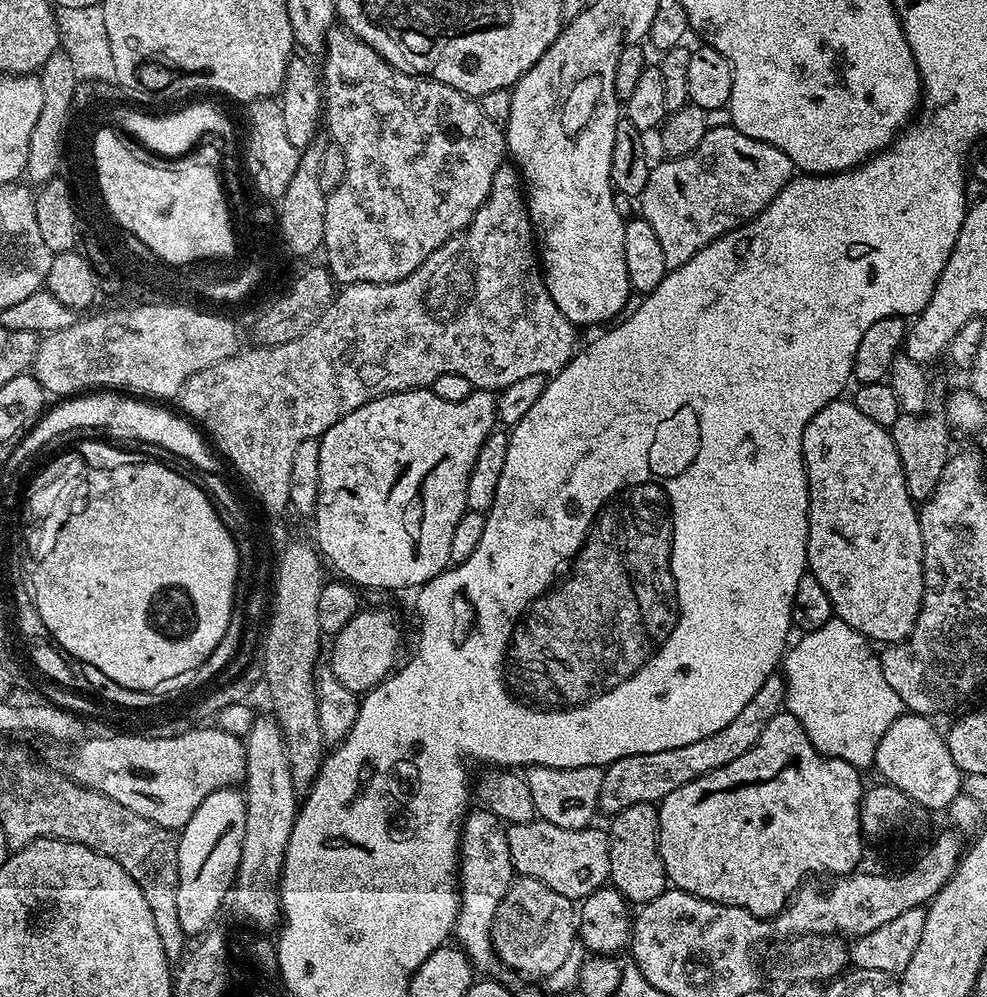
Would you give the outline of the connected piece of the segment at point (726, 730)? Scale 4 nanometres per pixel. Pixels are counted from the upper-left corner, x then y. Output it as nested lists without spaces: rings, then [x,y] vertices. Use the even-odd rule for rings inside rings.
[[[773,674],[742,706],[742,714],[730,722],[730,726],[722,726],[714,734],[706,738],[698,738],[698,742],[690,742],[690,746],[678,746],[674,750],[658,750],[654,754],[630,754],[626,758],[618,758],[613,764],[604,768],[604,781],[600,795],[599,811],[611,818],[616,813],[626,810],[626,806],[635,804],[656,804],[666,798],[678,786],[686,786],[686,782],[694,782],[707,772],[718,770],[718,766],[726,766],[726,762],[734,762],[738,754],[746,754],[754,742],[758,742],[758,734],[766,730],[766,722],[774,718],[785,707],[788,685],[785,677]]]

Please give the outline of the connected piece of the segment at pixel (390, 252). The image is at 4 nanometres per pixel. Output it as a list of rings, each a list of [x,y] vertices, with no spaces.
[[[336,26],[329,31],[322,59],[324,59],[322,87],[324,89],[326,128],[332,131],[331,139],[340,147],[342,154],[346,154],[346,178],[333,192],[327,193],[326,226],[322,245],[323,255],[328,255],[326,267],[332,273],[332,279],[340,286],[361,284],[362,282],[374,282],[375,284],[398,282],[402,278],[414,274],[414,270],[418,270],[418,266],[422,266],[422,262],[426,262],[426,258],[430,258],[430,254],[434,254],[434,250],[441,248],[450,237],[463,232],[465,226],[474,218],[474,214],[488,201],[494,176],[506,162],[505,129],[501,125],[499,128],[484,113],[484,108],[480,105],[483,103],[479,99],[454,90],[454,86],[446,86],[438,78],[400,71],[399,68],[381,58],[370,46],[366,46],[366,42],[362,42],[343,27]]]

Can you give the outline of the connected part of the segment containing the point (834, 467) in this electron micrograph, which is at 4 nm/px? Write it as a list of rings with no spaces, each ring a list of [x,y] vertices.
[[[841,398],[832,400],[806,426],[802,434],[802,454],[804,455],[804,469],[808,475],[808,566],[807,571],[818,582],[822,582],[822,590],[832,603],[835,619],[846,622],[855,632],[867,636],[869,641],[881,640],[881,645],[898,644],[907,640],[914,630],[914,622],[920,613],[920,604],[924,601],[924,554],[926,551],[926,533],[920,522],[917,501],[910,498],[906,490],[906,474],[902,474],[902,458],[898,458],[898,450],[892,441],[889,429],[878,426],[854,406],[851,399]]]

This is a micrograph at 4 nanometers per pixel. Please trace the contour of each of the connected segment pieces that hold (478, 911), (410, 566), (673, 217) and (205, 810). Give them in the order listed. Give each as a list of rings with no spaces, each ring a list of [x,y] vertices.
[[[487,807],[469,811],[460,825],[460,859],[458,861],[458,887],[460,889],[460,909],[456,915],[454,940],[461,952],[468,957],[468,963],[480,974],[492,974],[498,968],[496,951],[492,945],[492,923],[494,914],[506,898],[506,890],[510,890],[514,873],[510,862],[510,844],[506,842],[507,827],[503,820],[498,819]]]
[[[411,388],[405,392],[379,396],[376,400],[358,406],[358,410],[346,414],[346,418],[334,422],[330,430],[322,433],[319,437],[320,449],[318,450],[318,502],[314,513],[314,521],[316,520],[314,544],[320,556],[327,563],[329,560],[341,572],[337,573],[347,583],[360,590],[363,588],[412,588],[411,590],[416,590],[427,580],[433,580],[439,572],[449,567],[450,541],[454,535],[454,526],[458,526],[458,522],[468,511],[466,486],[470,482],[470,474],[482,450],[482,442],[486,442],[486,438],[498,424],[496,400],[497,393],[492,390],[474,390],[458,402],[446,402],[428,388]]]
[[[712,126],[709,127],[708,133],[702,138],[702,142],[698,142],[698,146],[694,146],[694,150],[690,150],[684,156],[664,158],[661,164],[657,164],[656,162],[651,165],[649,177],[646,179],[645,189],[642,190],[638,197],[638,212],[642,219],[650,222],[654,234],[658,237],[658,242],[662,245],[662,254],[666,254],[666,266],[669,270],[675,270],[686,266],[686,262],[690,262],[690,258],[694,258],[694,254],[698,254],[698,250],[702,250],[707,244],[717,240],[719,236],[725,236],[735,228],[741,228],[748,220],[753,220],[758,213],[766,210],[766,206],[778,194],[778,190],[782,190],[782,186],[786,186],[786,182],[791,180],[793,175],[794,166],[790,162],[790,158],[786,158],[786,154],[782,154],[782,150],[778,150],[761,140],[750,138],[746,134],[739,132],[737,128],[731,126],[716,128],[716,126]]]
[[[235,787],[219,788],[207,796],[194,810],[190,822],[186,822],[178,832],[178,922],[185,937],[199,937],[213,927],[220,903],[229,899],[232,886],[236,882],[238,862],[242,858],[242,838],[246,838],[246,802],[243,791]]]

